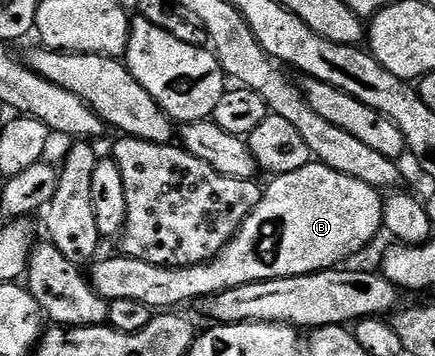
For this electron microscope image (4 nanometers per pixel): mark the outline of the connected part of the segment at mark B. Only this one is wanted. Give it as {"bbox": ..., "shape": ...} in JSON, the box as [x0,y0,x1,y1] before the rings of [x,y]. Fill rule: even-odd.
{"bbox":[88,162,384,310],"shape":[[[317,162],[306,164],[300,170],[292,170],[283,176],[274,176],[271,181],[270,185],[265,185],[260,202],[254,207],[252,214],[248,214],[226,249],[213,260],[187,268],[168,268],[164,264],[153,264],[115,254],[107,260],[99,259],[90,269],[95,268],[91,271],[89,269],[88,279],[91,286],[108,301],[133,298],[135,302],[144,302],[144,306],[155,310],[174,310],[179,307],[177,304],[186,304],[189,300],[198,302],[236,286],[337,269],[341,260],[346,260],[349,256],[356,255],[361,248],[368,247],[377,238],[378,232],[383,231],[384,196],[379,189],[368,186],[368,182],[348,178],[348,174],[340,174]]]}

